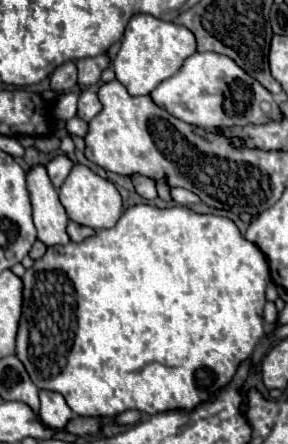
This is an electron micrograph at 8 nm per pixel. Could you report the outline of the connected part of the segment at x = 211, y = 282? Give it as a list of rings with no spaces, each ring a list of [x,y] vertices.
[[[151,204],[129,206],[117,224],[107,230],[97,230],[83,242],[69,242],[65,246],[49,246],[47,252],[33,262],[23,274],[23,312],[17,334],[17,356],[25,364],[31,380],[37,388],[55,390],[63,394],[69,408],[79,416],[105,416],[113,418],[125,410],[141,410],[145,414],[157,414],[173,408],[193,410],[197,404],[209,400],[215,392],[231,382],[237,366],[253,354],[255,344],[263,338],[263,306],[265,288],[271,282],[265,254],[249,240],[243,238],[237,224],[225,216],[197,214],[185,206],[157,208]]]

